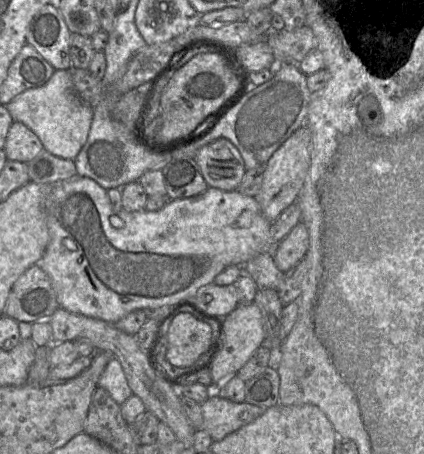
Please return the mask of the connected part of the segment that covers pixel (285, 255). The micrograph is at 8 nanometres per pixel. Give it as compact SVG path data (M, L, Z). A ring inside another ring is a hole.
M299 222L278 244L273 260L282 272L286 272L300 262L309 247L306 226Z

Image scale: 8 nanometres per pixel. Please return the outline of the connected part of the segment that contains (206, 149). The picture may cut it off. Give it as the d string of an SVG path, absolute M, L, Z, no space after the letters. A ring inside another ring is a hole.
M226 138L204 145L195 161L208 187L224 191L236 190L246 172L240 152Z

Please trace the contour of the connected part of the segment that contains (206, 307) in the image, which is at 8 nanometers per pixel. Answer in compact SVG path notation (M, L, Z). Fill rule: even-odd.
M210 283L202 286L193 297L193 301L203 311L218 315L220 318L224 318L239 305L238 291L234 284L219 286L215 283Z

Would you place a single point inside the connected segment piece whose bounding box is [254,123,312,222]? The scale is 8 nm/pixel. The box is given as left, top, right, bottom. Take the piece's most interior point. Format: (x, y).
(285, 172)

